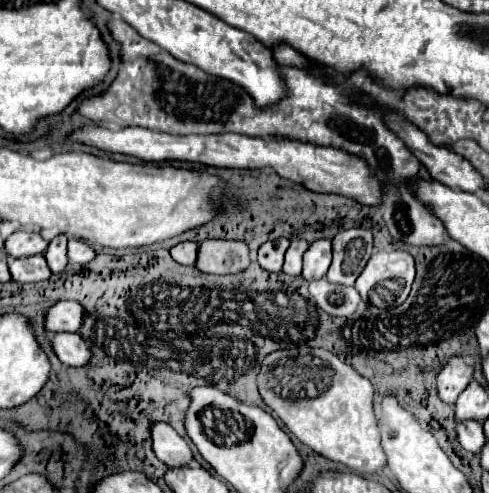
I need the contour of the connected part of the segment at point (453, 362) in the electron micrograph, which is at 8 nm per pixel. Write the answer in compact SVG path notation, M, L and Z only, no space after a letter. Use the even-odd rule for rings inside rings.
M454 357L450 359L444 369L438 373L438 397L444 403L454 403L458 399L458 395L468 387L468 383L472 381L472 363L462 359L462 357Z

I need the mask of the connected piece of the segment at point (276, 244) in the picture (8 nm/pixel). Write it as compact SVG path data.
M280 237L274 241L266 241L260 249L258 249L258 263L262 269L266 271L282 271L282 263L284 263L284 253L288 249L290 241Z

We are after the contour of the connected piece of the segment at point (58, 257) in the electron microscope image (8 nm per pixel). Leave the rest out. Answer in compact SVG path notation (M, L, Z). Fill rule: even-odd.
M56 235L50 243L48 243L48 249L44 251L44 259L50 267L50 271L64 271L66 263L68 263L68 257L66 257L66 235Z

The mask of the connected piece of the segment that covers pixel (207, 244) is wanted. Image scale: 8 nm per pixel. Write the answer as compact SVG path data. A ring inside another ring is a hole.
M206 239L200 243L196 267L204 273L214 275L240 273L248 265L250 265L250 249L244 241Z

